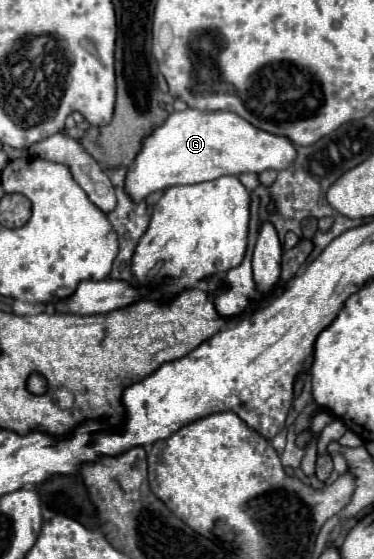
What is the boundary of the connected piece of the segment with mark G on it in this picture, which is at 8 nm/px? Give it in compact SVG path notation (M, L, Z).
M187 108L173 112L163 126L143 140L143 150L135 158L125 180L125 190L135 202L147 198L155 190L179 184L201 184L221 176L239 176L245 172L259 174L263 170L285 170L297 158L297 148L285 136L273 136L235 112L197 112Z

